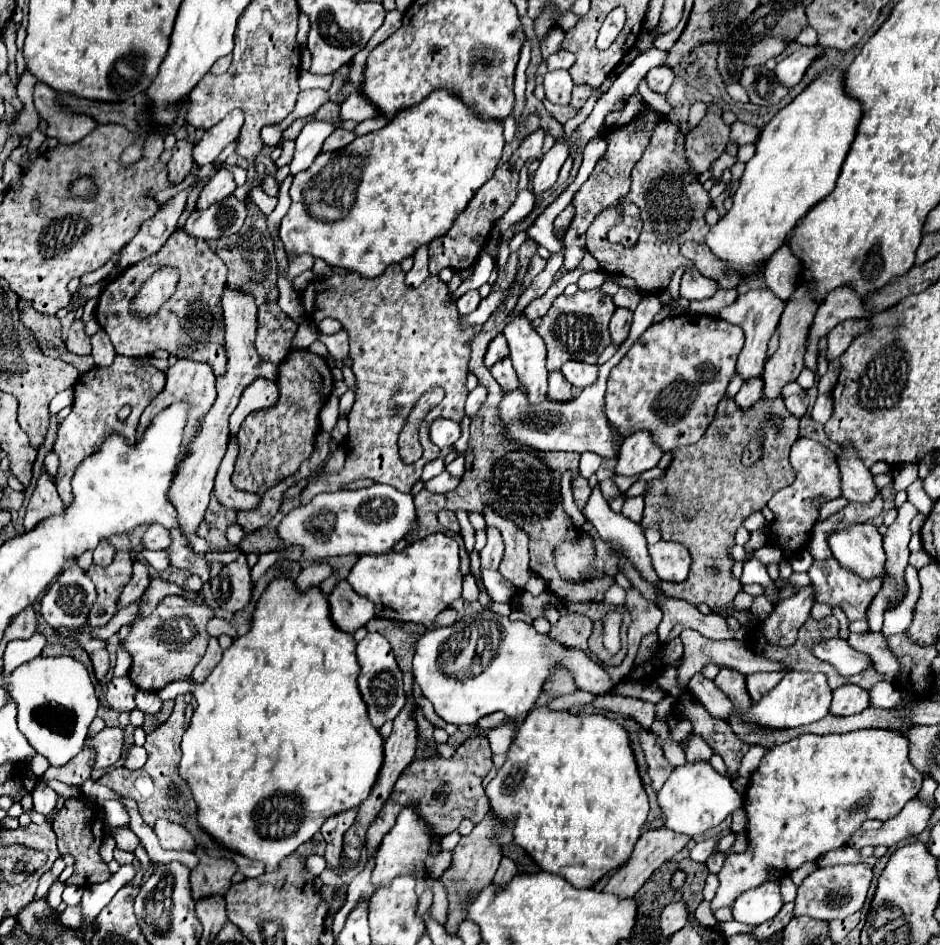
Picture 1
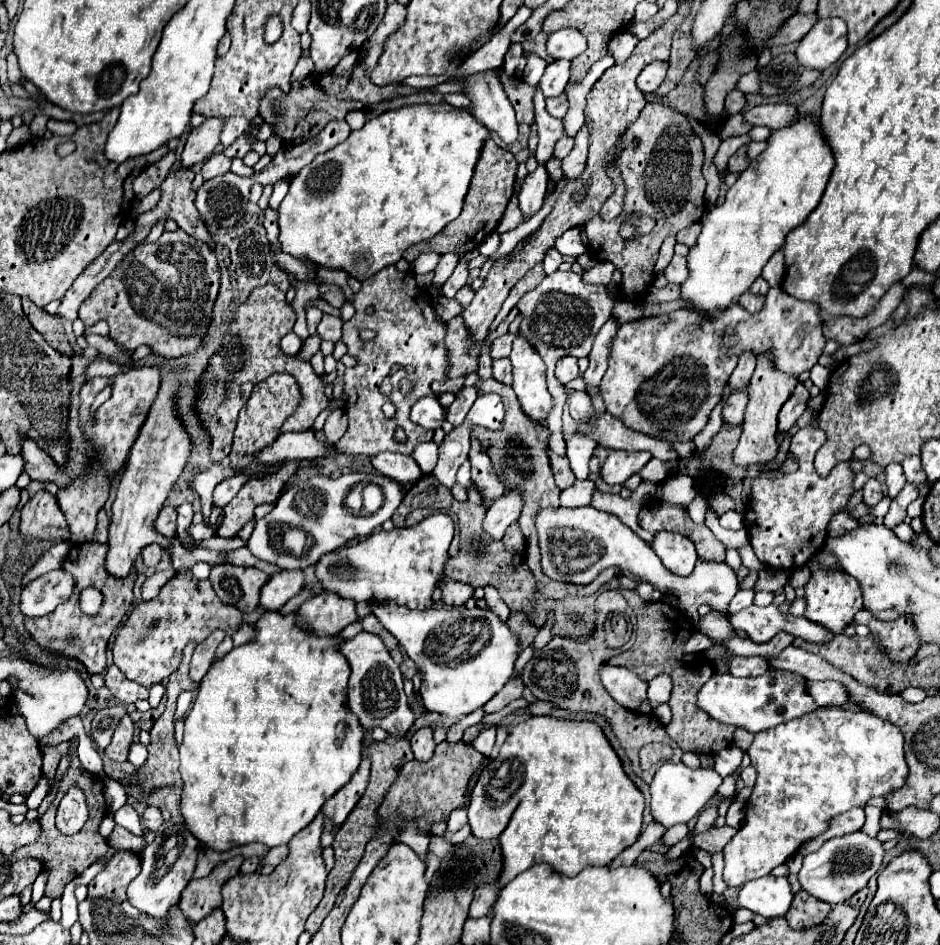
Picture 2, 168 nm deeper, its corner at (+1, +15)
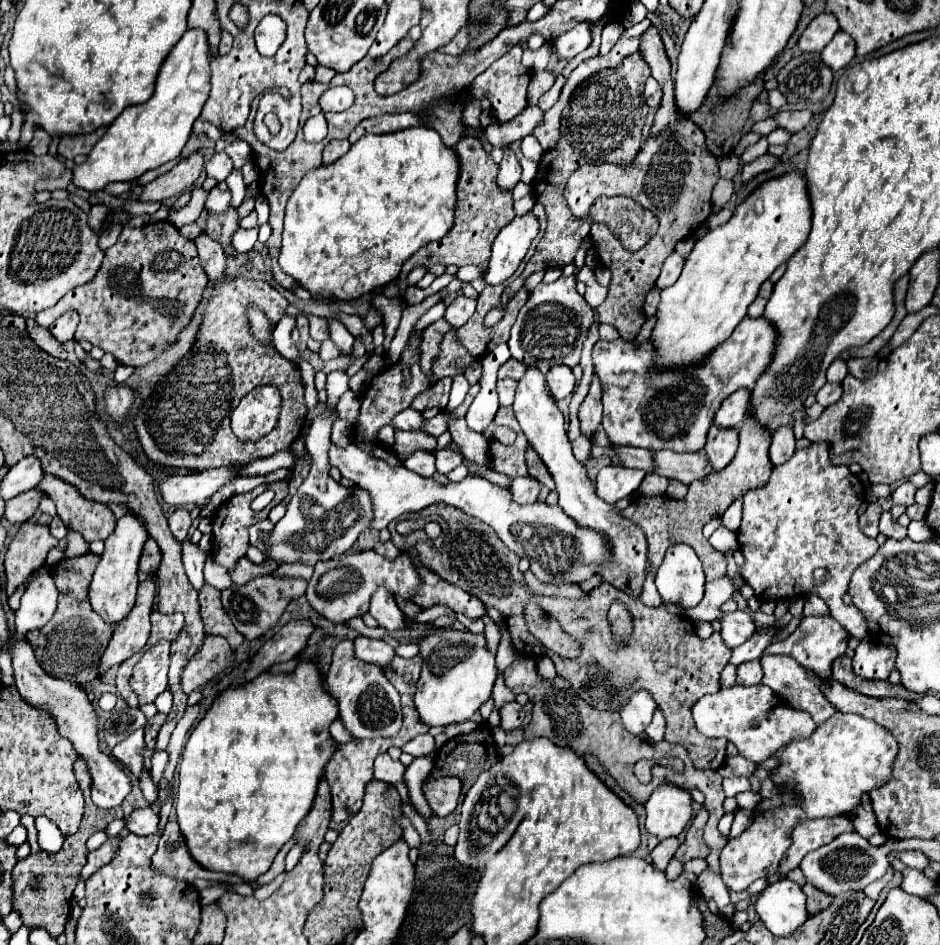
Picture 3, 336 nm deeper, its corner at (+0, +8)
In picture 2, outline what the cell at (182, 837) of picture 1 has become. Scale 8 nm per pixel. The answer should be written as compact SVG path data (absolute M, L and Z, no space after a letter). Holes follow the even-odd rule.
M147 806L145 812L143 812L143 816L141 816L141 820L143 820L143 826L149 828L149 830L153 830L153 832L159 832L161 826L163 826L161 810L155 808L155 806Z

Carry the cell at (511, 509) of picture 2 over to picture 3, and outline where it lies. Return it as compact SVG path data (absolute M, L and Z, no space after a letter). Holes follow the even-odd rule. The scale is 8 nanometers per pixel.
M516 477L510 485L510 493L512 493L512 501L520 505L528 505L538 499L540 483L532 477Z

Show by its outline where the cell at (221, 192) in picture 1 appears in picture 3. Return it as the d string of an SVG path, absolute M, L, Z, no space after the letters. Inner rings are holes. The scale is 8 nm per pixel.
M214 153L212 159L206 163L208 177L216 181L224 181L232 171L232 159L226 153Z

